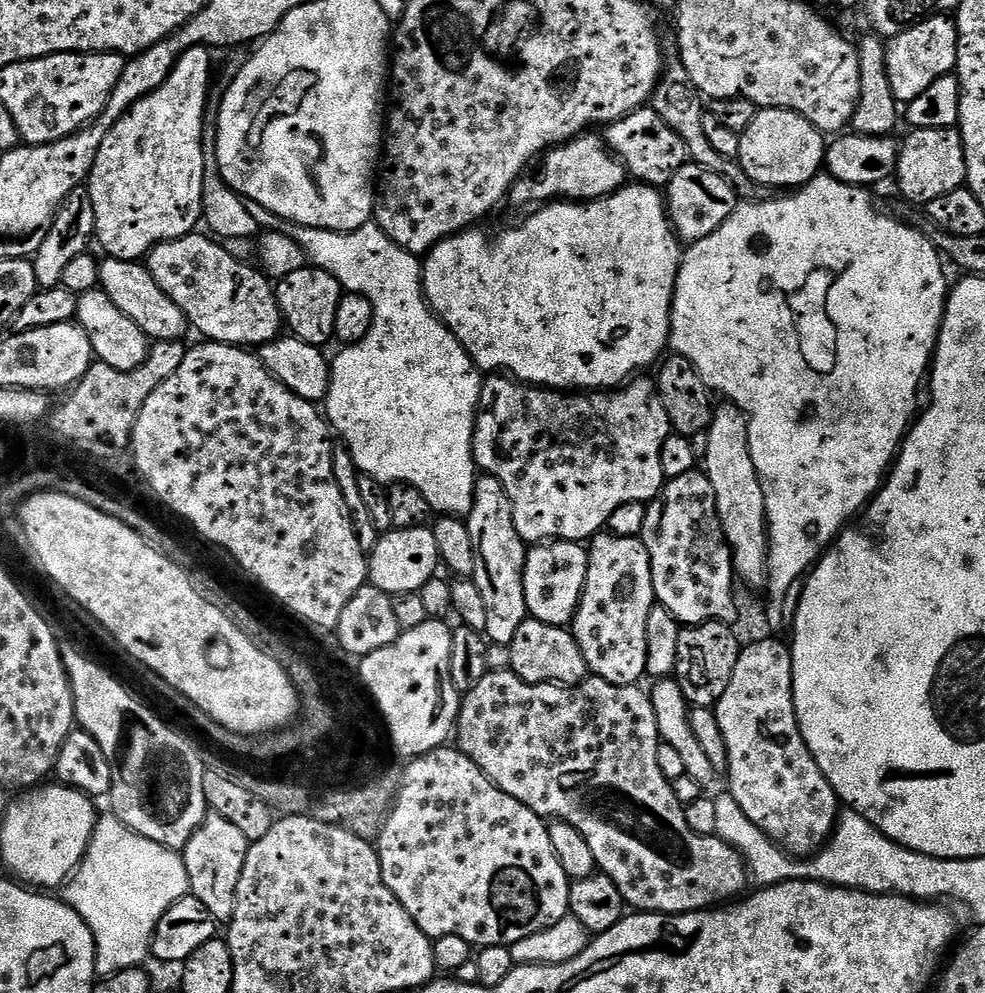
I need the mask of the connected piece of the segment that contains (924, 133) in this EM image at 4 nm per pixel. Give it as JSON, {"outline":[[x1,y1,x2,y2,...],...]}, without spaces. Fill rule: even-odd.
{"outline":[[959,127,942,130,922,130,912,128,908,137,903,137,900,149,900,161,896,167,894,184,912,204,927,206,934,198,942,198,942,194,950,194,950,190,965,187,966,150,960,137]]}

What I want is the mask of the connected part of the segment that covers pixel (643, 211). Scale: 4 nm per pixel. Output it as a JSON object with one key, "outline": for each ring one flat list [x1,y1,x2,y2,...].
{"outline":[[632,182,619,188,612,196,603,196,600,200,545,203,537,207,540,209,533,216,526,217,513,228,502,229,497,236,476,232,480,230,469,230,446,238,441,244,435,244,422,260,424,296,428,305,452,331,454,338,458,338,481,373,507,374,537,388,553,390,615,390,627,384,637,374,648,370,644,368,650,367,652,363,655,365,669,351,672,338,672,299,680,273,682,244,668,218,665,197,661,193,659,196,655,190,655,187,647,184]]}

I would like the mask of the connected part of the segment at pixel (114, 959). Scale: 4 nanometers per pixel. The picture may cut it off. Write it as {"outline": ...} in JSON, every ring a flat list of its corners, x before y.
{"outline":[[114,814,101,815,96,822,90,846,84,860,68,883,63,885,62,899,74,909,92,931,96,943,97,977,109,977,127,968,139,968,149,959,152,935,166,910,184,896,189,895,188,875,183,855,179,851,150,842,134,830,130,830]]}

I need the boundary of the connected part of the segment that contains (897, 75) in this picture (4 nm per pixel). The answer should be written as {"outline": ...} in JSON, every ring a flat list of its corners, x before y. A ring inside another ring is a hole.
{"outline":[[937,14,905,28,902,34,887,41,886,66,897,102,906,106,914,102,914,98,924,93,933,82,938,82,938,78,955,73,959,37,955,19]]}

